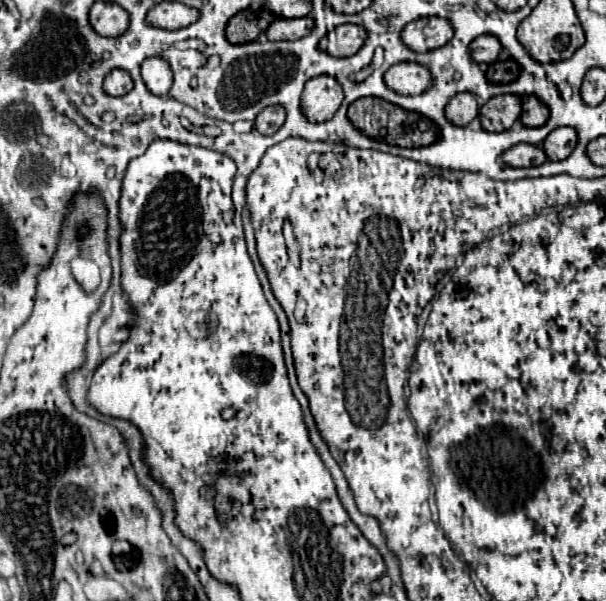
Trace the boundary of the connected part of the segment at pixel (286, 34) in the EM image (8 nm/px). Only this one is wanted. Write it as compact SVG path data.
M309 17L301 19L275 19L271 27L267 27L265 37L269 41L293 41L305 37L313 29L313 23Z

